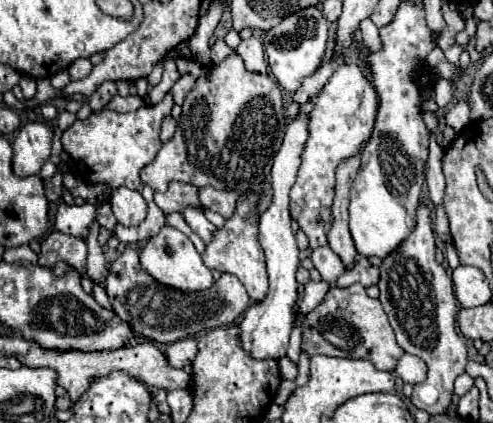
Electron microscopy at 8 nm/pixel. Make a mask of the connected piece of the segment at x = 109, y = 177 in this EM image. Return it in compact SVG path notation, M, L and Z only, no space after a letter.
M167 94L155 106L141 106L135 112L115 112L103 110L101 114L93 114L87 120L75 120L61 136L63 150L75 158L75 162L83 164L83 176L87 176L93 184L109 184L113 190L129 184L129 188L141 190L143 184L139 180L139 172L147 166L159 152L159 128L165 116L171 114L173 98Z

